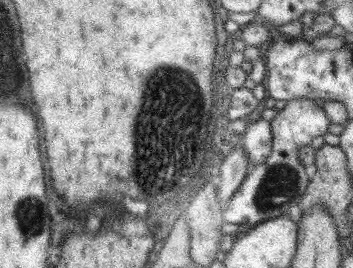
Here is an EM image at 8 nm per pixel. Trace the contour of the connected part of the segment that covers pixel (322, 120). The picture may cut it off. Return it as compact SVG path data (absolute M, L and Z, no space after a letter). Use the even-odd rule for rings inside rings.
M292 99L277 111L270 121L272 148L263 163L255 164L245 174L241 185L225 204L223 223L238 224L243 227L288 215L289 207L298 203L305 193L309 175L304 165L297 161L298 149L310 145L311 139L323 135L330 124L322 108L314 106L313 99Z

